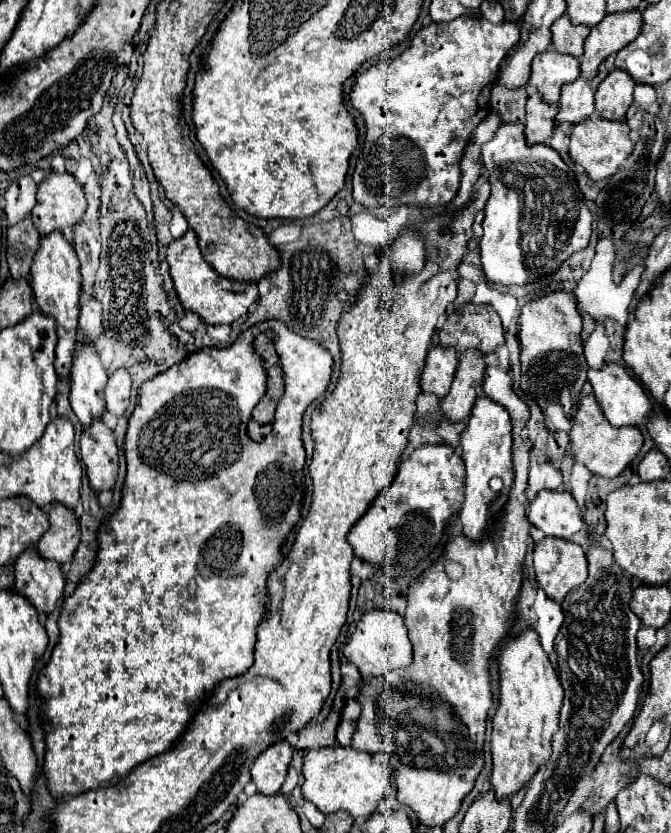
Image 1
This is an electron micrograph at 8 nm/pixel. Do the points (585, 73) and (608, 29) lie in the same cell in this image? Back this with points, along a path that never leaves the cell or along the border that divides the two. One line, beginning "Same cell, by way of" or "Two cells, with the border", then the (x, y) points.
Same cell, by way of (601, 54)

